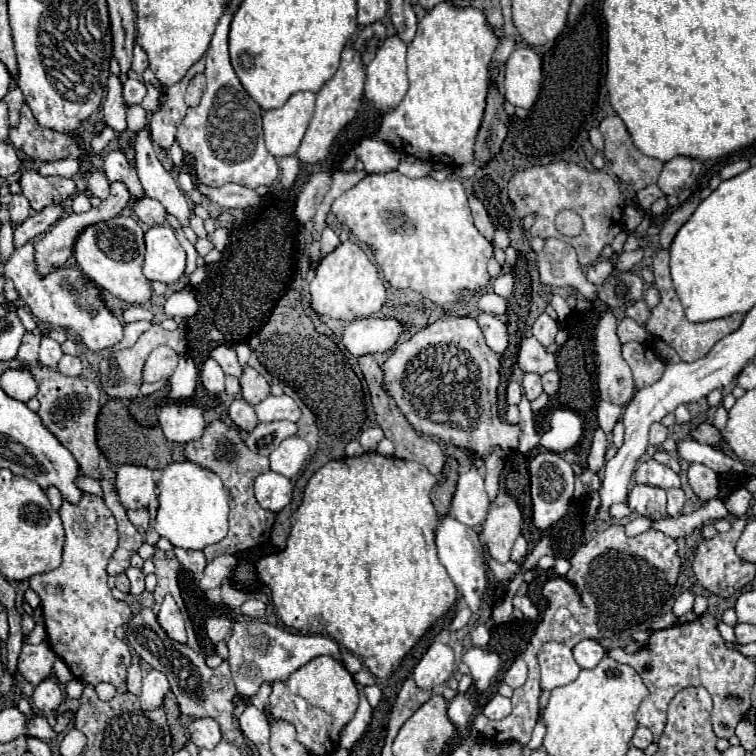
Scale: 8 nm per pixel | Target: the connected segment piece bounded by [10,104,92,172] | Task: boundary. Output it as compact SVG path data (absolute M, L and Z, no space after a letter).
M22 104L20 110L20 126L10 128L10 142L22 150L26 156L34 160L62 160L76 158L80 160L80 172L90 172L92 162L88 160L88 152L82 146L80 136L72 136L68 132L52 132L48 128L40 128L28 104Z

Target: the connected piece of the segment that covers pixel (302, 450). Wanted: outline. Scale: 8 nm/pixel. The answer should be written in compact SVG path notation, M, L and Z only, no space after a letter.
M292 436L284 440L272 454L270 454L270 466L274 472L292 478L296 476L308 456L308 444L300 436Z

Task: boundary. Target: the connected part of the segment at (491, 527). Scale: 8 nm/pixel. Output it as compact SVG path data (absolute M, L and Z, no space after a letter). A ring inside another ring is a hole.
M500 492L494 504L490 506L482 530L482 540L496 562L506 564L510 560L510 550L520 534L520 528L522 514L518 504L506 492Z

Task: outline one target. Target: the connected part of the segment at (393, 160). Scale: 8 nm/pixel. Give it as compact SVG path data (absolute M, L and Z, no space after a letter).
M374 136L364 138L358 144L358 148L354 148L354 152L364 162L364 170L368 174L372 174L372 172L382 174L382 172L396 170L398 162L400 162L400 152L396 152L390 144L376 140Z

